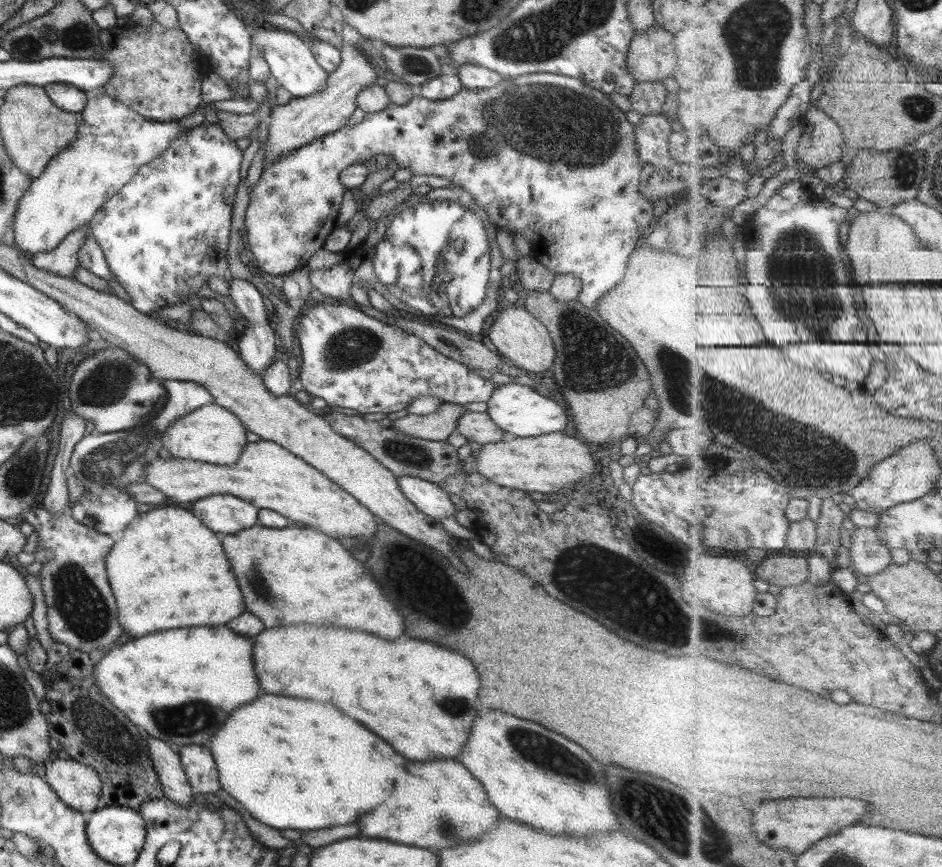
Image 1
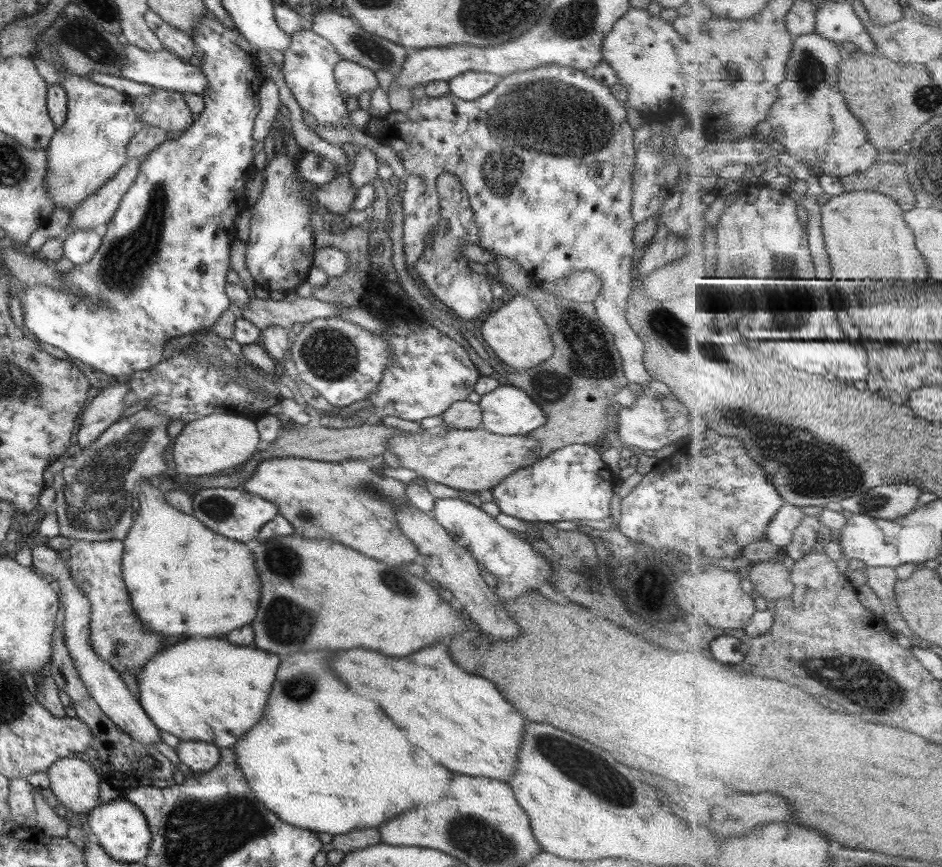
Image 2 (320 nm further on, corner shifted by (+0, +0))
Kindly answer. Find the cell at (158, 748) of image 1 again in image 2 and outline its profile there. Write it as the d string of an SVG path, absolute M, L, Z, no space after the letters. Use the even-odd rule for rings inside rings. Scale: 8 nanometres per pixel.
M38 534L33 539L33 545L30 546L29 550L31 554L31 569L41 576L45 574L50 576L56 582L58 600L63 612L62 639L89 696L97 703L101 712L104 712L105 716L108 716L113 721L113 724L116 724L126 735L129 735L133 741L139 741L141 744L155 747L154 742L160 740L157 734L158 728L149 720L139 701L125 687L123 680L119 677L119 673L115 672L106 660L97 656L97 653L91 648L88 626L90 602L86 599L83 589L73 580L66 562L61 560L57 551L51 550L49 545L46 545L46 538Z

